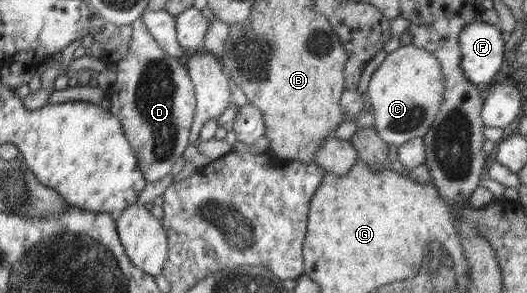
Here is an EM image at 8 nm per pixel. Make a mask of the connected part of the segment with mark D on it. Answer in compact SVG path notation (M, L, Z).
M141 18L130 26L131 45L117 63L117 80L113 83L113 91L120 96L109 96L111 104L108 110L121 122L138 167L146 183L152 185L171 173L173 163L190 144L189 131L194 120L196 95L185 63L159 47Z

